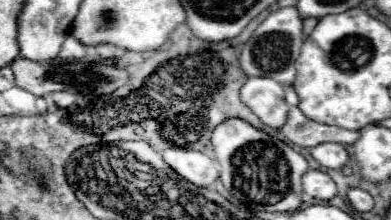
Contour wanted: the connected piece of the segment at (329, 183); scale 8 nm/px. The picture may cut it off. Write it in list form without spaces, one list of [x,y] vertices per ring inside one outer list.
[[[310,169],[302,177],[302,183],[304,183],[304,193],[310,195],[312,199],[330,201],[336,195],[336,183],[326,173],[322,173],[322,171]]]

